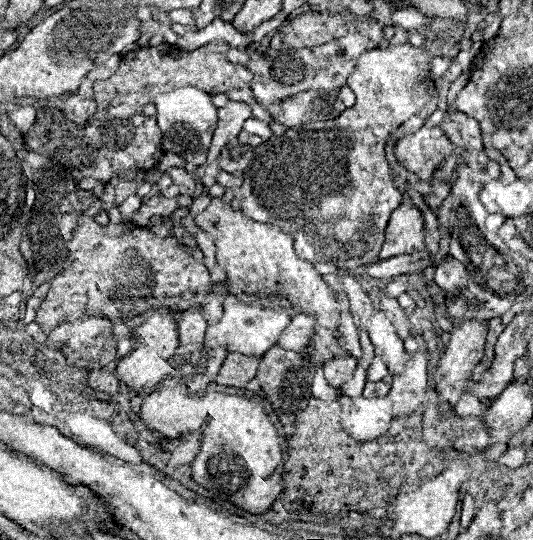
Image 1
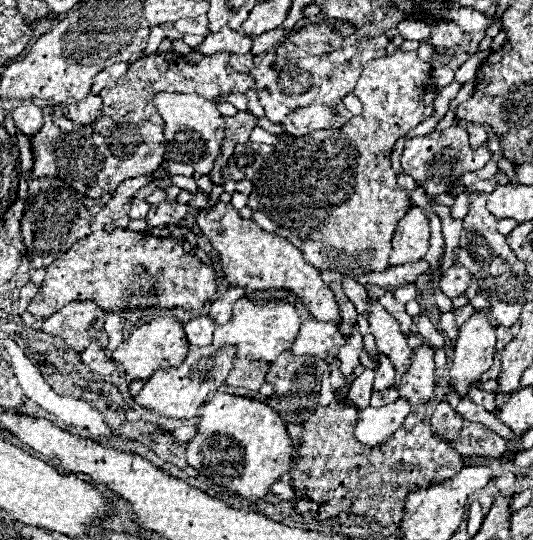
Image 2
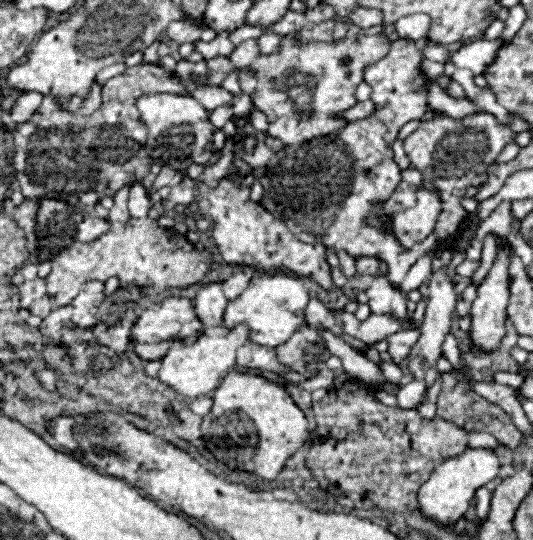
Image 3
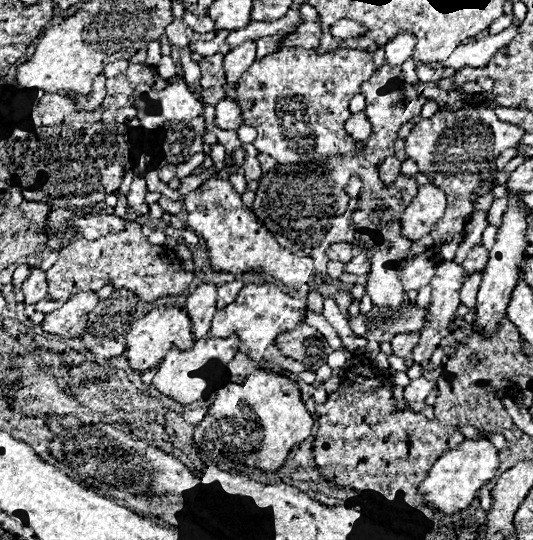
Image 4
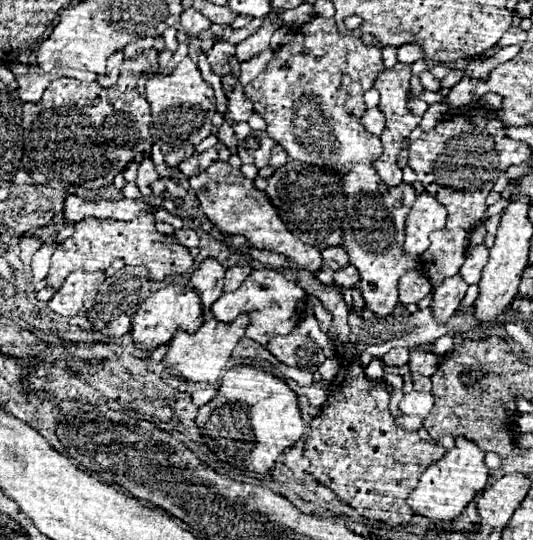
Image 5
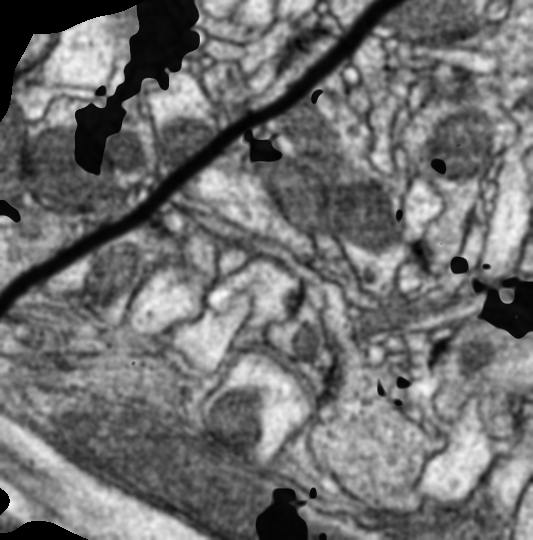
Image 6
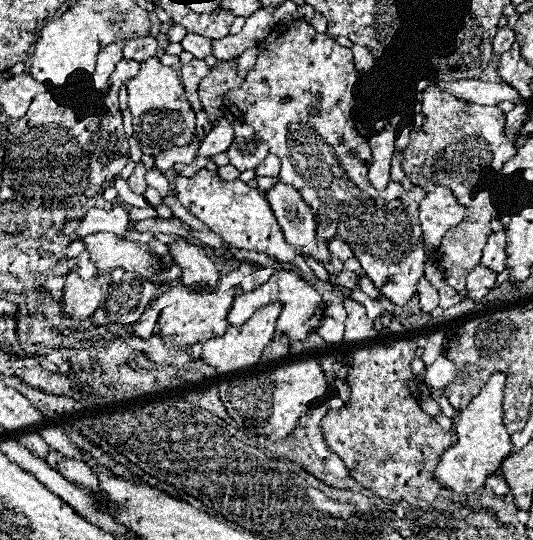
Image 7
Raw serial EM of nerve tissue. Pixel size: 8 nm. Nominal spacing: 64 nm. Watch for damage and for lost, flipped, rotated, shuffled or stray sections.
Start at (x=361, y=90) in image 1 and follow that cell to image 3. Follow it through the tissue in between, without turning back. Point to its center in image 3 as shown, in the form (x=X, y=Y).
(x=323, y=190)

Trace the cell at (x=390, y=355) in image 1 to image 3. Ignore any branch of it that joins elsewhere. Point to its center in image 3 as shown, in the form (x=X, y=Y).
(x=386, y=297)

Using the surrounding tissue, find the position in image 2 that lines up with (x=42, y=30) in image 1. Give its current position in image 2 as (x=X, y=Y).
(x=49, y=39)

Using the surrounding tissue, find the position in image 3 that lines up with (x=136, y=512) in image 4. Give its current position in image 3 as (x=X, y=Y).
(x=147, y=495)

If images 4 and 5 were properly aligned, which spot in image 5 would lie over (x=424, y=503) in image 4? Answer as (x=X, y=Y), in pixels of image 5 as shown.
(x=409, y=518)

